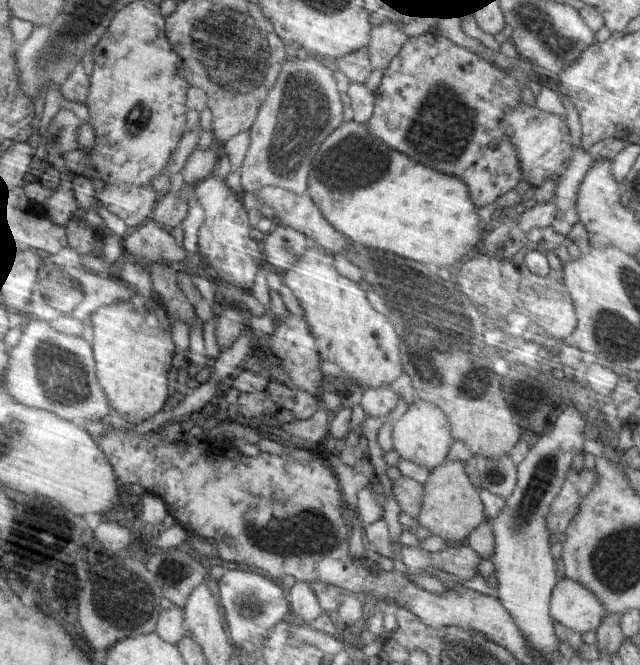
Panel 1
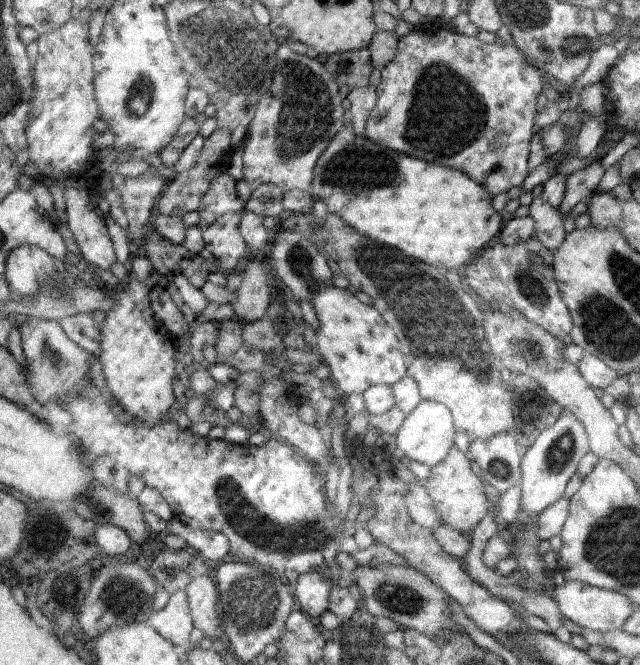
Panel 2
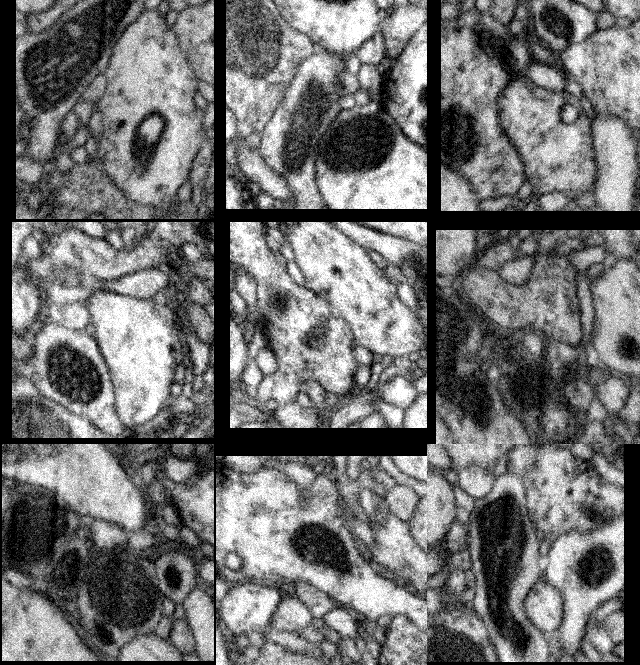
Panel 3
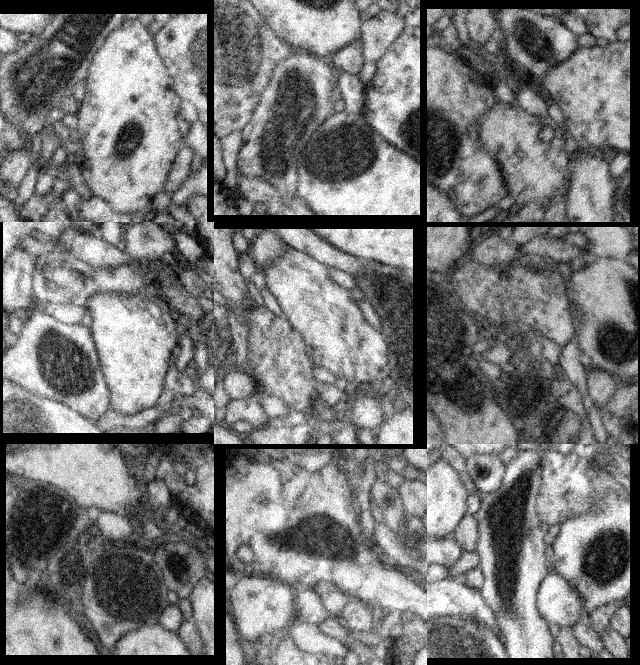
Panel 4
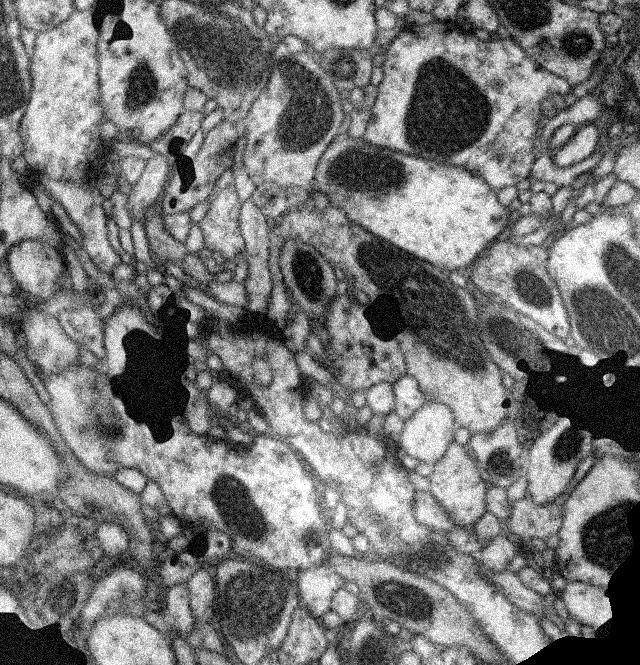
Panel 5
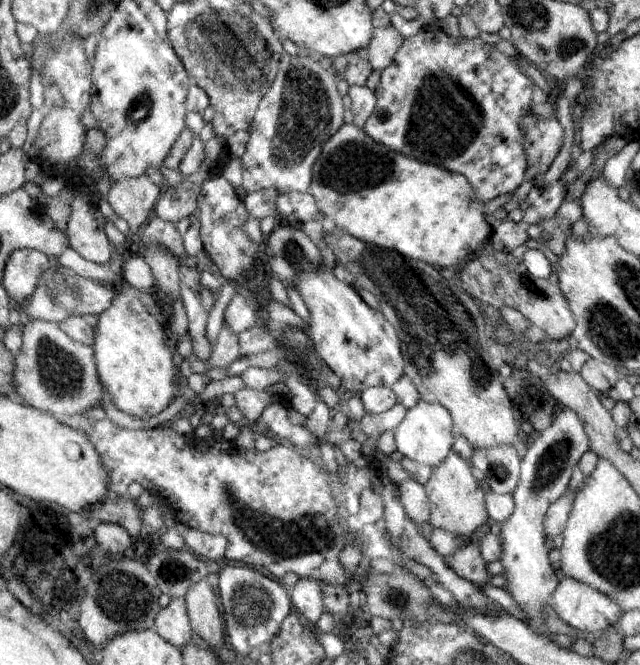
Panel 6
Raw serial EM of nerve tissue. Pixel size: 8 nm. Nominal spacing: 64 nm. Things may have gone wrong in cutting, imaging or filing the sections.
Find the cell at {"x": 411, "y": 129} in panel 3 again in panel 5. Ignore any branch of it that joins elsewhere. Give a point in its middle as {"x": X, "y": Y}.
{"x": 445, "y": 97}

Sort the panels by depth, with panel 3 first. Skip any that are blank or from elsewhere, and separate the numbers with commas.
3, 4, 1, 6, 2, 5

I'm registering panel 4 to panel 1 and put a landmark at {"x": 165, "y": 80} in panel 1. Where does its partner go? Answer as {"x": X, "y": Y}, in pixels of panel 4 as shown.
{"x": 158, "y": 93}

